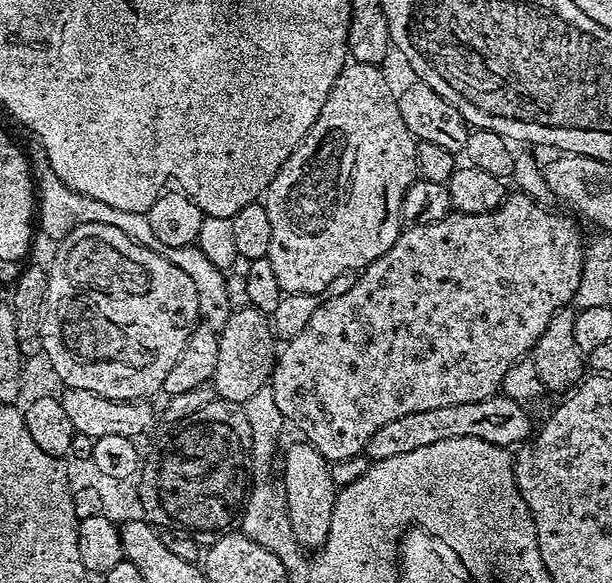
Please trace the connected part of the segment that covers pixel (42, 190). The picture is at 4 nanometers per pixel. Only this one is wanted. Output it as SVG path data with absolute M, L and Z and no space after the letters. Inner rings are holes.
M41 148L30 151L30 161L33 163L33 174L37 179L37 226L44 230L54 240L62 240L69 232L73 232L75 226L81 224L113 224L113 228L121 228L125 236L129 236L142 246L148 246L150 250L162 251L164 249L161 240L153 236L153 228L149 228L149 220L146 214L137 212L121 212L121 208L109 208L109 204L101 204L101 200L93 200L84 194L77 194L70 190L51 171L51 165L47 163L45 152Z

